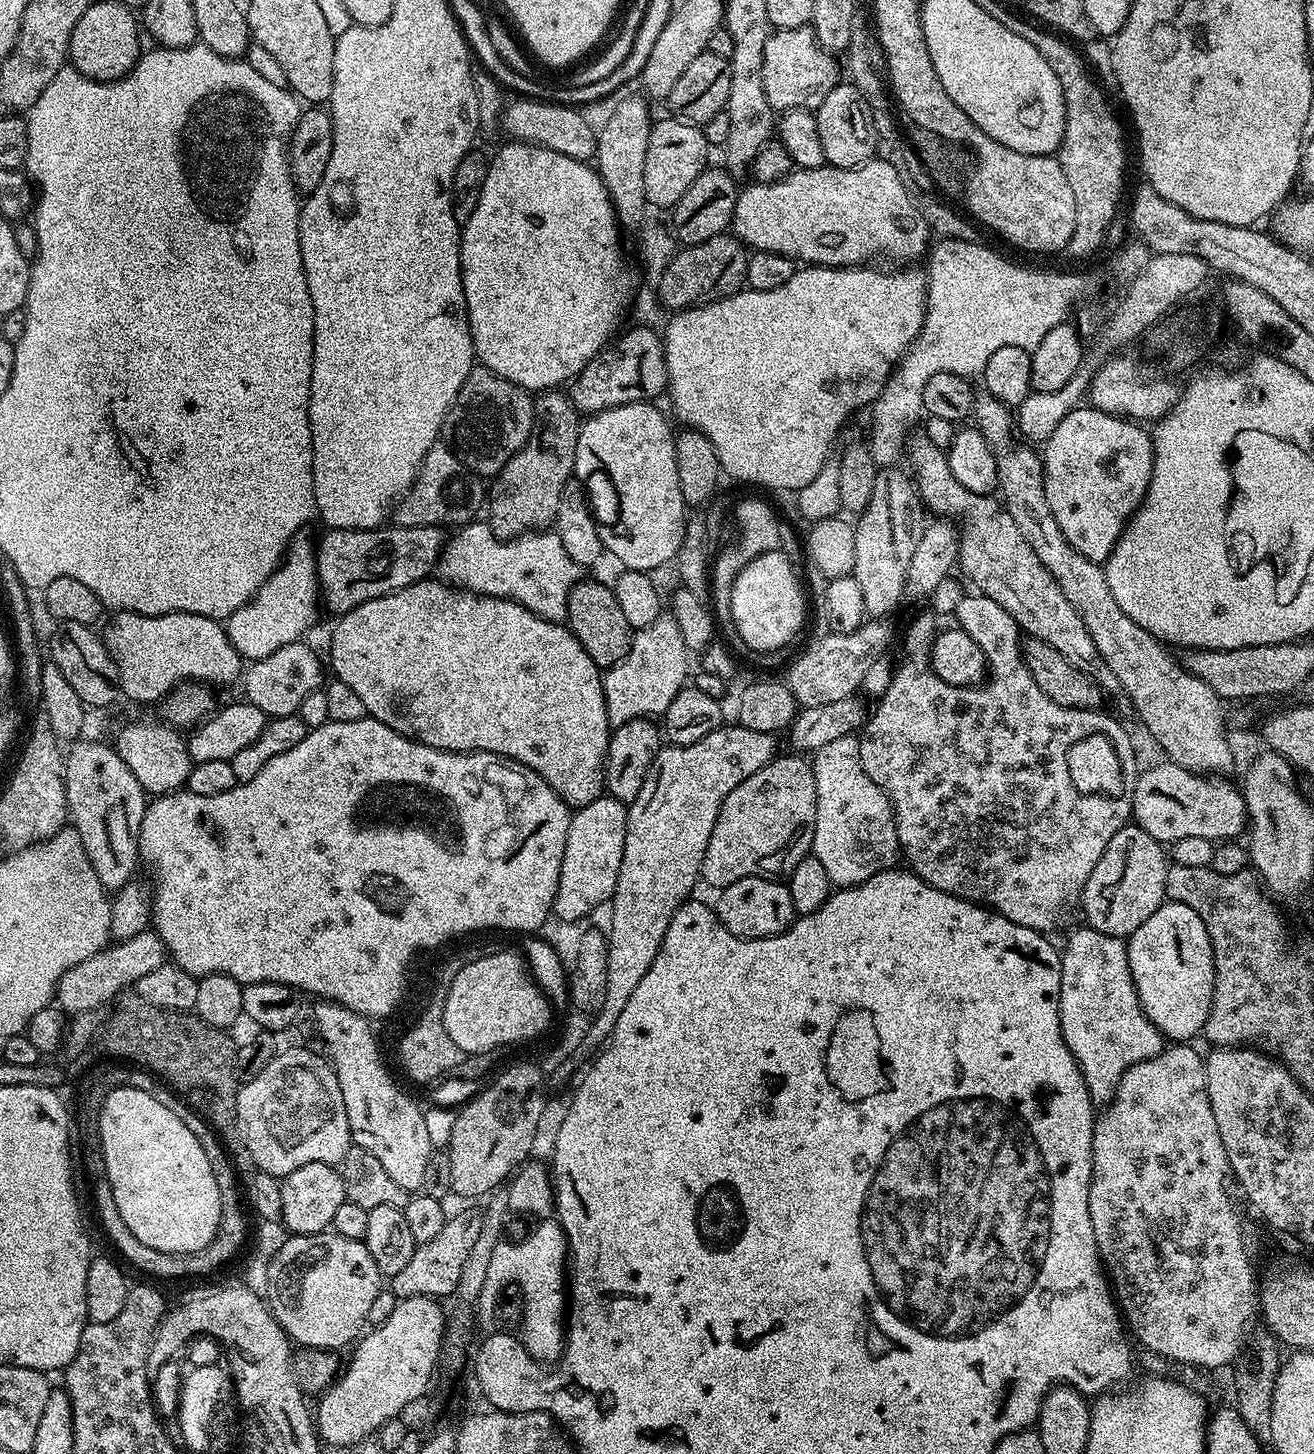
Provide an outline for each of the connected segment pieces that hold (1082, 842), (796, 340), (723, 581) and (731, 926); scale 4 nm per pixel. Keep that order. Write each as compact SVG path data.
M924 620L918 621L905 634L904 657L901 658L900 665L895 665L890 686L886 686L884 695L879 697L877 704L880 705L871 709L858 736L862 770L866 770L866 774L886 793L892 804L900 850L903 859L908 859L907 867L911 871L946 894L968 900L972 904L983 904L984 907L1010 918L1010 922L1018 922L1018 926L1052 934L1071 914L1072 907L1081 903L1084 887L1094 866L1098 866L1098 858L1102 858L1110 838L1114 838L1114 834L1125 827L1132 815L1132 791L1138 775L1132 740L1128 737L1127 730L1114 717L1107 716L1104 710L1063 708L1046 698L1046 694L1038 690L1038 682L1030 678L1030 670L1026 670L1022 648L1000 644L1000 648L996 648L996 656L992 656L986 683L983 686L959 688L942 682L942 678L932 672L930 652L926 647L929 640L930 632L928 636L928 624Z
M804 266L795 272L778 290L753 292L741 290L724 300L712 300L677 311L669 322L668 329L663 329L664 357L668 371L667 395L672 395L672 408L678 419L689 429L702 433L714 446L718 454L720 471L725 477L733 476L744 484L761 484L768 490L781 488L799 493L801 488L810 486L814 478L829 463L832 443L840 432L840 427L848 420L848 415L855 408L871 406L875 403L887 384L896 365L912 345L912 341L922 330L925 304L927 302L928 277L916 266L900 266L897 272L879 272L876 266L853 266L851 268L829 268L827 266Z
M744 500L736 508L736 541L721 554L715 557L710 568L710 608L715 619L720 622L731 621L730 594L738 574L754 558L767 552L779 552L780 545L780 520L777 509L767 500Z
M751 876L738 878L738 882L730 882L730 886L719 889L720 896L714 903L716 917L730 930L730 934L739 936L741 940L757 940L767 936L777 936L792 925L797 915L794 902L790 898L787 883L767 876Z

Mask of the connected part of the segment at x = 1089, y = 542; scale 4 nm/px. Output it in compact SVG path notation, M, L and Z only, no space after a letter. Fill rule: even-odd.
M1079 406L1062 418L1054 432L1042 444L1046 502L1050 502L1054 522L1058 522L1058 530L1066 534L1066 542L1070 542L1070 546L1074 546L1078 554L1098 565L1107 561L1128 521L1148 493L1154 462L1152 437L1140 428L1143 427L1139 423L1125 417L1112 416L1109 412L1091 406Z

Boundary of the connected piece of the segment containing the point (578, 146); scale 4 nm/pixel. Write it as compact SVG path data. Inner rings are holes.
M516 98L503 109L501 126L509 132L511 139L525 144L539 144L558 154L566 154L575 160L591 161L596 155L597 129L588 125L588 120L575 107L566 104L553 104L543 99Z

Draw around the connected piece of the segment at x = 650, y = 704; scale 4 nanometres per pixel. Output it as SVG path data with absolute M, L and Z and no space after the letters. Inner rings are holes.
M661 614L650 626L635 629L630 650L602 676L609 725L663 717L666 706L674 702L674 694L686 687L688 659L682 630L678 630L678 622L671 614Z

